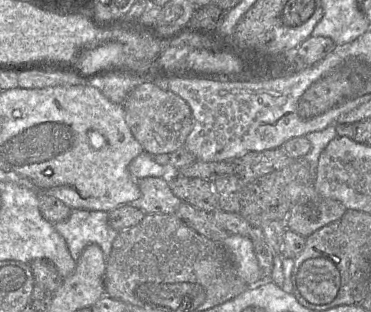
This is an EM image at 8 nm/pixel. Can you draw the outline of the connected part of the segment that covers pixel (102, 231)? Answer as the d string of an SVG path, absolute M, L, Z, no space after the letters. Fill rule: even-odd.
M71 210L67 220L53 225L65 239L74 261L78 261L86 246L96 244L102 249L107 264L113 242L119 233L110 226L107 212Z

